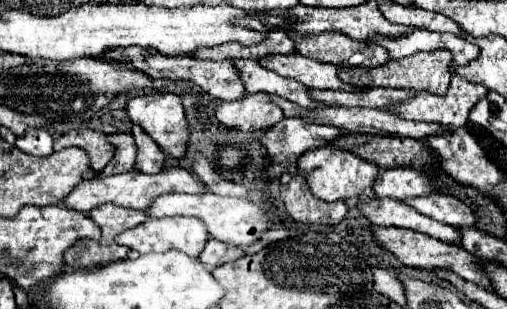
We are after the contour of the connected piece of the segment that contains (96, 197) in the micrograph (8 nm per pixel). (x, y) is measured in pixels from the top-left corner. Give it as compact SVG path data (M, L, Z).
M180 167L164 169L156 175L130 171L130 173L122 173L122 175L112 175L112 177L84 179L72 189L72 193L62 203L64 203L64 207L74 209L74 211L82 211L82 213L88 213L90 209L94 209L98 205L104 205L104 203L114 203L114 205L120 205L120 207L144 211L158 195L174 193L174 191L178 191L178 193L202 193L204 185L194 173L190 173L186 169L180 169Z

